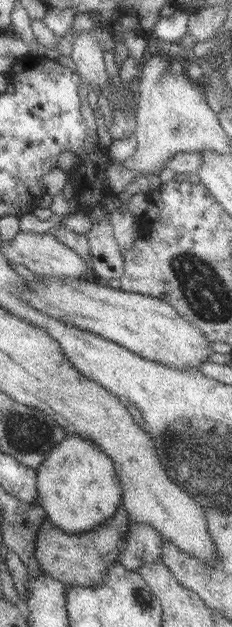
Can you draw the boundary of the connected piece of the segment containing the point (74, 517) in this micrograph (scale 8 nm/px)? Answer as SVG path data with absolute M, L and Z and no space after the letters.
M66 432L65 438L55 448L49 449L48 455L35 472L38 502L46 512L46 519L65 532L80 533L98 527L115 514L123 499L123 489L116 475L115 463L93 441L77 433Z

